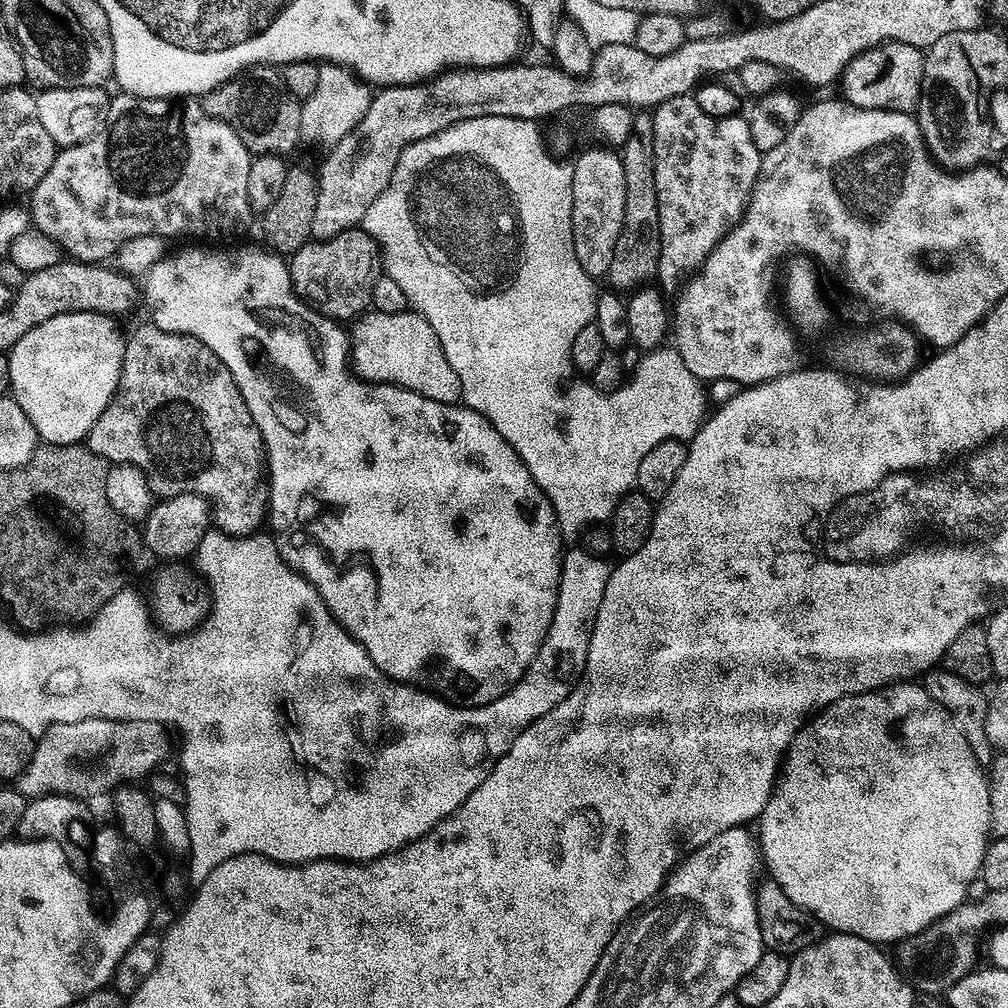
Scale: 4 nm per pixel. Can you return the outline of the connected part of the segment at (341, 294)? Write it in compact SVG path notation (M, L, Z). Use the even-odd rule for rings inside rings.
M357 226L342 230L342 234L334 234L334 238L308 240L301 248L291 253L287 266L292 288L305 304L311 304L323 316L330 316L337 322L352 322L372 308L374 282L382 274L382 251L371 233Z

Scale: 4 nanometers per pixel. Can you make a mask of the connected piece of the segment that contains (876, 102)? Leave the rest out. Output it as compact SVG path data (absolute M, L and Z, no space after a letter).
M885 42L866 50L844 67L844 74L838 81L839 87L844 87L843 99L856 108L915 113L922 90L924 58L925 53L921 49L895 42Z

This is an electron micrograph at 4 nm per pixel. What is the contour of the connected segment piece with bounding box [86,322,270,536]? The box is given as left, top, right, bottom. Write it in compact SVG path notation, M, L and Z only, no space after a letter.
M145 322L141 328L133 330L132 337L129 335L124 342L124 361L122 362L120 381L116 387L116 392L112 395L112 400L106 406L106 410L102 410L102 414L92 424L92 429L88 431L86 446L94 454L107 460L109 465L129 464L142 470L153 497L167 498L178 494L201 496L214 509L215 527L228 536L253 535L259 529L256 527L263 520L265 523L266 517L269 515L270 480L266 475L266 453L262 434L258 430L254 418L250 418L250 410L246 410L246 402L242 398L230 370L226 370L226 366L218 358L218 354L214 354L214 350L210 350L210 346L206 346L206 342L193 336L187 336L181 332L167 332L151 322Z

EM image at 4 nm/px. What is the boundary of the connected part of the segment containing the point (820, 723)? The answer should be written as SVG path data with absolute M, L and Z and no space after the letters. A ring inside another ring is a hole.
M897 682L889 684L887 688L881 688L879 692L863 692L862 694L854 694L846 698L838 698L838 702L826 706L819 714L813 715L812 719L801 728L800 733L790 742L788 752L784 755L782 775L777 779L776 787L772 790L772 797L766 802L763 812L758 817L759 824L758 843L762 853L763 867L766 869L767 875L778 882L778 886L786 894L786 898L790 898L790 902L794 902L798 907L809 912L815 920L820 921L825 929L831 930L833 933L845 932L851 936L866 938L872 944L881 946L889 946L888 944L892 943L892 945L895 945L901 940L908 940L912 936L917 936L919 932L926 931L936 920L942 919L942 917L953 912L959 904L965 903L968 900L967 887L978 879L980 875L980 867L984 861L984 855L988 849L990 833L992 831L992 823L990 822L990 790L988 789L986 768L985 765L978 762L978 758L974 754L970 742L966 742L966 734L962 734L960 725L956 723L956 717L944 707L941 701L934 699L927 692L923 683Z

